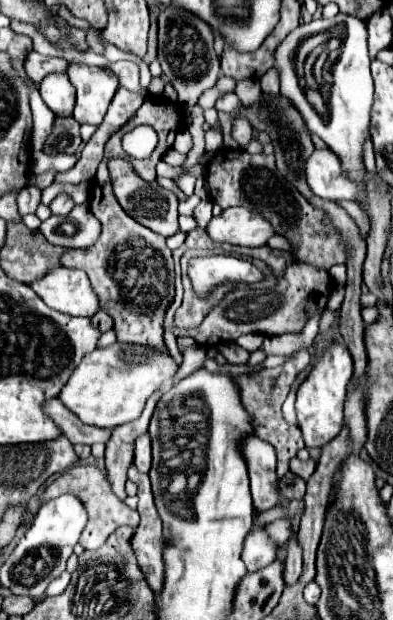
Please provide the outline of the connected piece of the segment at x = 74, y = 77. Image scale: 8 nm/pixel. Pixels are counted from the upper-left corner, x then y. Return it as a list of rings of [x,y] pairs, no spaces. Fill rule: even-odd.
[[[69,62],[67,74],[77,90],[77,104],[73,118],[79,124],[99,126],[113,100],[113,94],[119,88],[117,78],[97,66],[85,66],[77,62]]]

